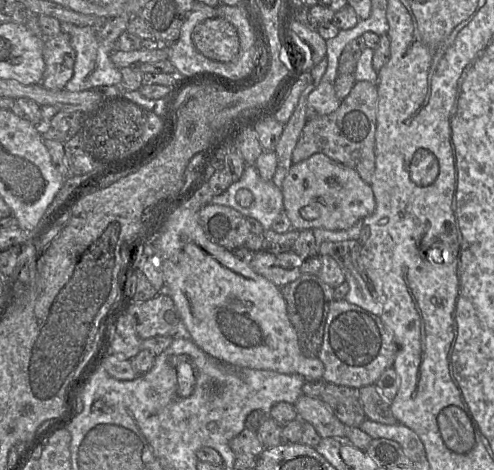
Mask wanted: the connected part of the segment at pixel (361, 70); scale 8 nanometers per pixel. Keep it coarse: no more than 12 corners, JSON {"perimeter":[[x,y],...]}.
{"perimeter":[[357,37],[344,47],[338,75],[377,85],[373,54]]}

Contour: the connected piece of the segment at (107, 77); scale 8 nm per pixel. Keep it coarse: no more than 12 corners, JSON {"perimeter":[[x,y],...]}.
{"perimeter":[[70,23],[76,54],[64,89],[75,92],[121,83],[113,46],[97,29]]}

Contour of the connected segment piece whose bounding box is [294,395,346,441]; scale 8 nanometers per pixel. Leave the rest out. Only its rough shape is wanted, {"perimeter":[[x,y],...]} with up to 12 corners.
{"perimeter":[[301,395],[298,418],[345,441],[345,424],[321,398]]}

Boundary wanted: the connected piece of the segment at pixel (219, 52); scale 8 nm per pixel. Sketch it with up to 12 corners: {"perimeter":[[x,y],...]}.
{"perimeter":[[220,17],[197,24],[192,41],[217,62],[235,60],[237,30]]}

